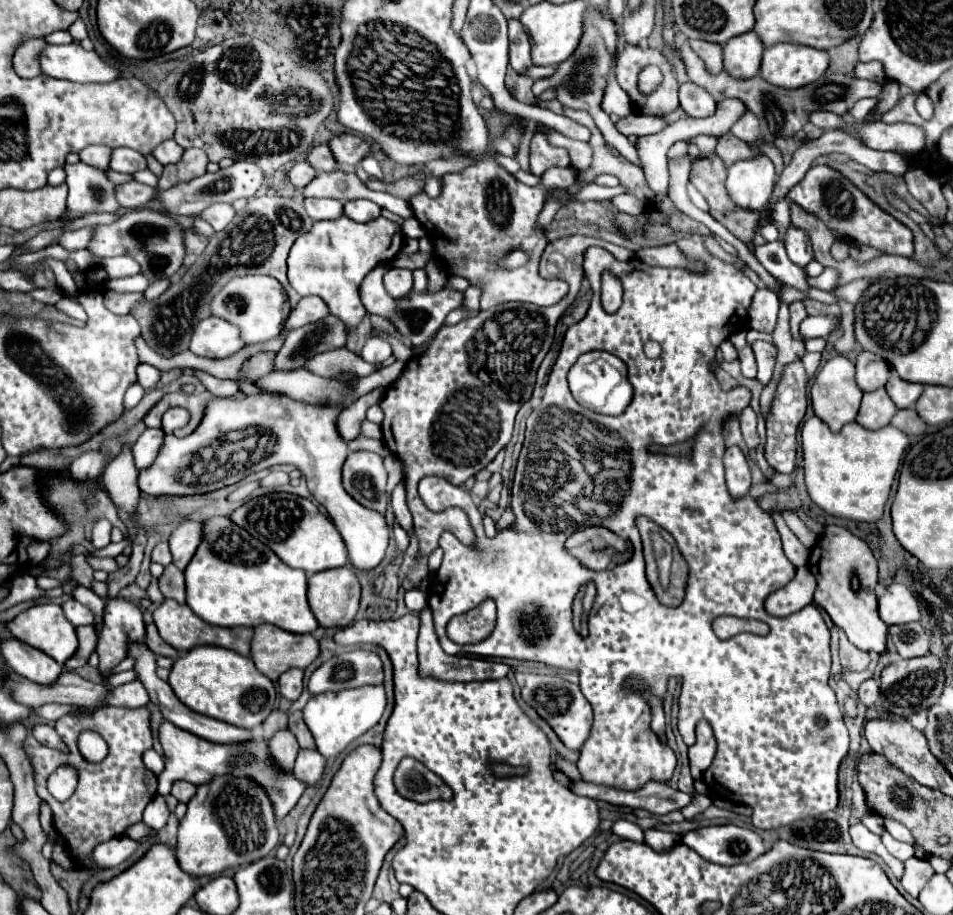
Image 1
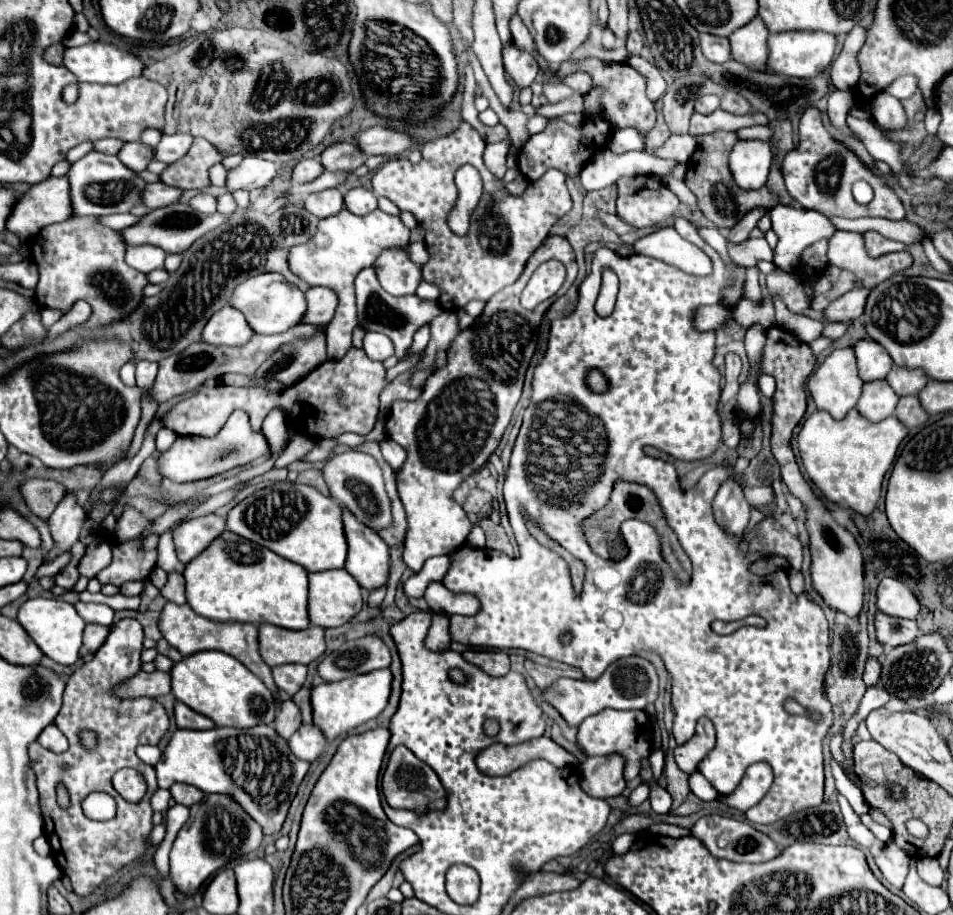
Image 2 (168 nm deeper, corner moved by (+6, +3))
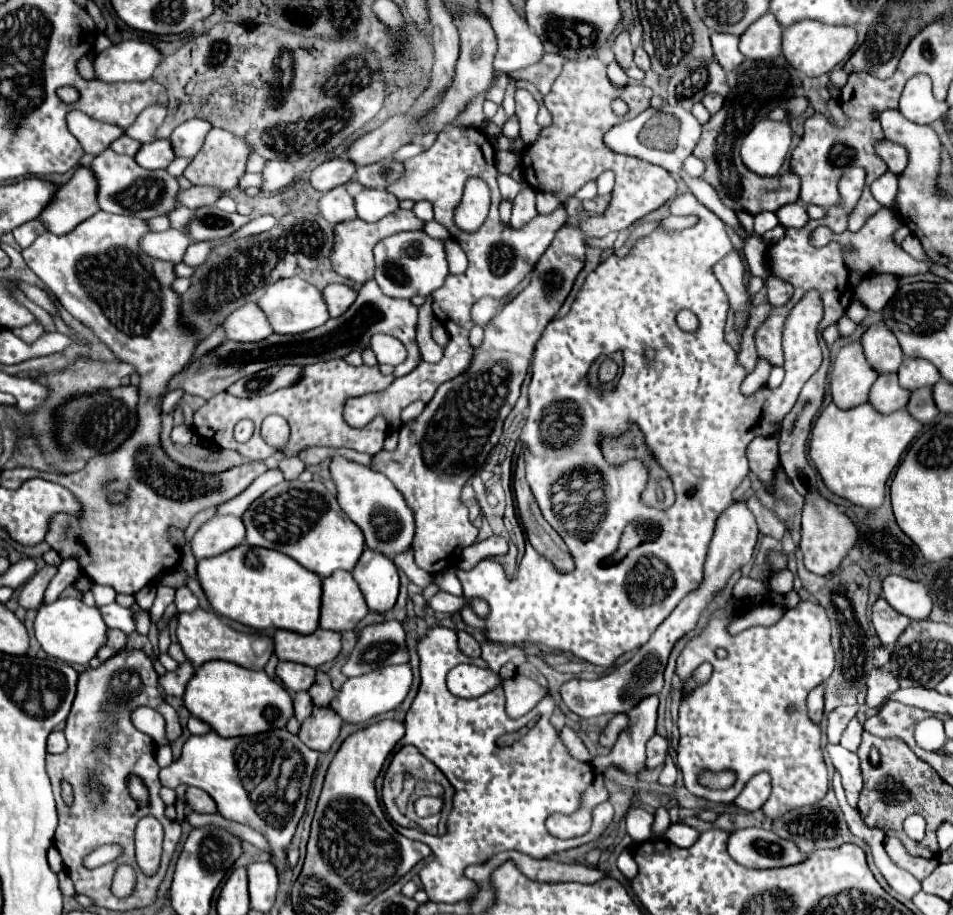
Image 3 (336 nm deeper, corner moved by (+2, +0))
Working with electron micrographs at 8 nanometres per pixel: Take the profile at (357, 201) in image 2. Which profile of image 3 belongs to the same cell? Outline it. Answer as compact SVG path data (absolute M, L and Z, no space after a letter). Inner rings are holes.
M362 189L354 197L354 203L358 217L364 221L378 221L398 209L398 199L380 189Z

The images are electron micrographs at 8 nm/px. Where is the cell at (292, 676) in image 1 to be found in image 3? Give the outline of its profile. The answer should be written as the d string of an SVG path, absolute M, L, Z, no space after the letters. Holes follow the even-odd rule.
M278 663L276 667L276 675L280 677L282 685L292 691L292 693L298 693L298 691L308 691L310 685L314 683L314 677L316 677L316 671L308 665L302 665L302 663Z

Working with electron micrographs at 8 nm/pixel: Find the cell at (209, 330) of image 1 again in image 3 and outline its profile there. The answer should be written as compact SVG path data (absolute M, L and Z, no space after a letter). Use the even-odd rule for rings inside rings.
M246 303L232 311L224 323L224 333L226 339L230 341L262 341L268 335L272 335L272 327L266 321L266 315L260 311L256 303Z

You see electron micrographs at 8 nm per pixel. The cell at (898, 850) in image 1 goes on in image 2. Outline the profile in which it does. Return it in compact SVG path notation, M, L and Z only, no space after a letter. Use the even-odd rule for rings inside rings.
M862 814L862 816L860 816L860 820L862 820L862 822L864 822L872 832L874 832L874 836L876 836L876 838L880 838L880 840L884 840L884 842L892 838L892 832L890 832L886 826L876 824L876 822L870 818L870 814Z

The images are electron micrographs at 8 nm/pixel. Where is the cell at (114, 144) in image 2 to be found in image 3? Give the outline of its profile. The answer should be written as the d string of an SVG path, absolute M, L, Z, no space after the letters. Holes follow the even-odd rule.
M122 135L122 137L118 137L116 141L110 143L110 149L116 151L116 153L122 153L122 155L130 155L130 157L134 157L136 151L138 151L138 141L136 141L136 139L130 139L128 135Z

